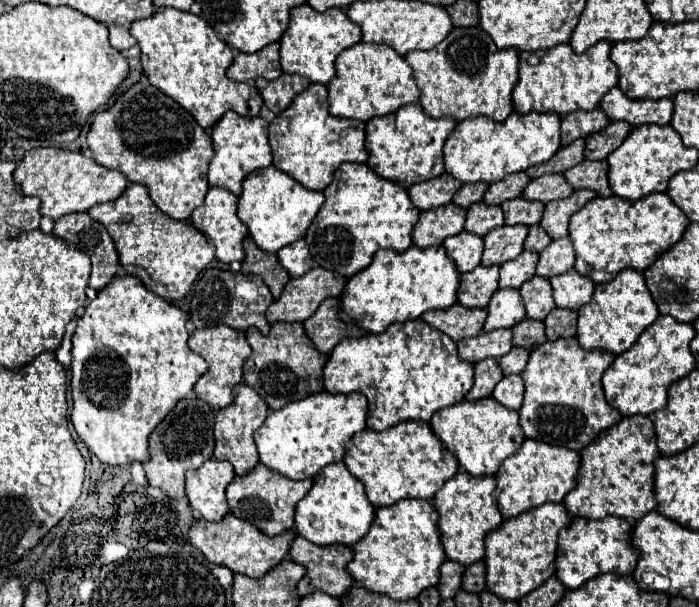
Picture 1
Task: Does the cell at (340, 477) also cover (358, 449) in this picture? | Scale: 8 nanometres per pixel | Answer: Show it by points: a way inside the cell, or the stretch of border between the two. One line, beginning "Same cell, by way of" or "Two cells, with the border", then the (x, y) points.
Two cells, with the border (342, 461), (347, 466), (347, 469), (363, 483), (369, 501), (376, 508)

